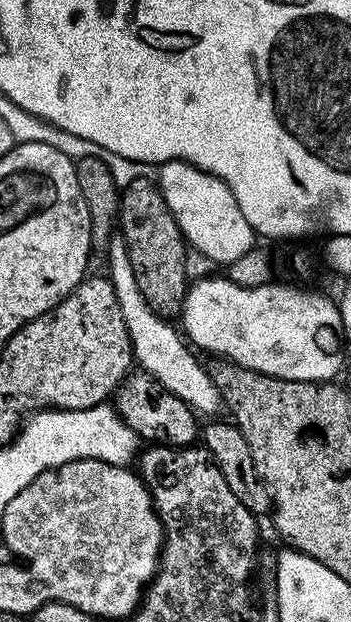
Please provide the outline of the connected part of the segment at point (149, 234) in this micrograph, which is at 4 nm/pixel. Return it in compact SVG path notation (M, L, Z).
M140 178L121 188L120 231L132 245L136 281L139 282L151 309L163 317L181 316L182 303L188 290L188 278L185 273L188 244L180 225L176 225L176 217L172 217L164 201L162 188L153 178Z

